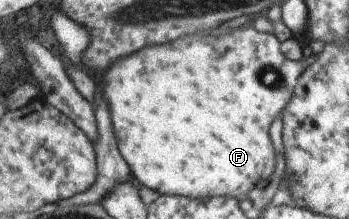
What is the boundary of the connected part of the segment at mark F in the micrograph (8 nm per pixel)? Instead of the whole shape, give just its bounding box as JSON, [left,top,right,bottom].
[101,26,313,200]

